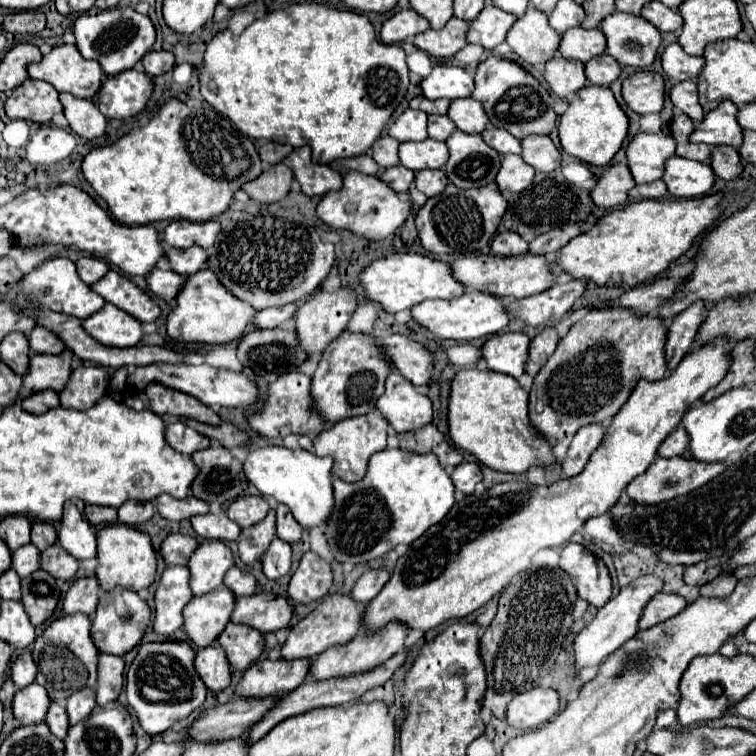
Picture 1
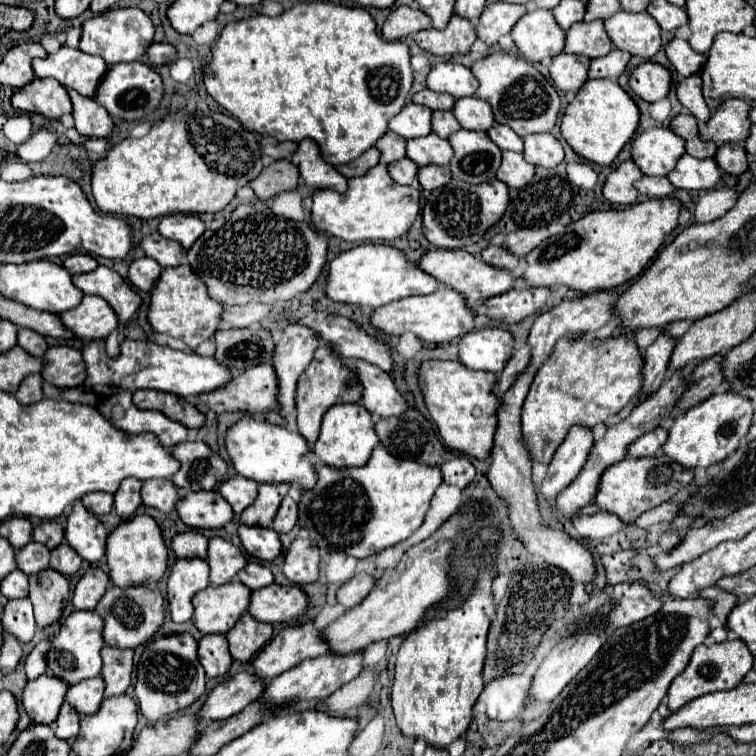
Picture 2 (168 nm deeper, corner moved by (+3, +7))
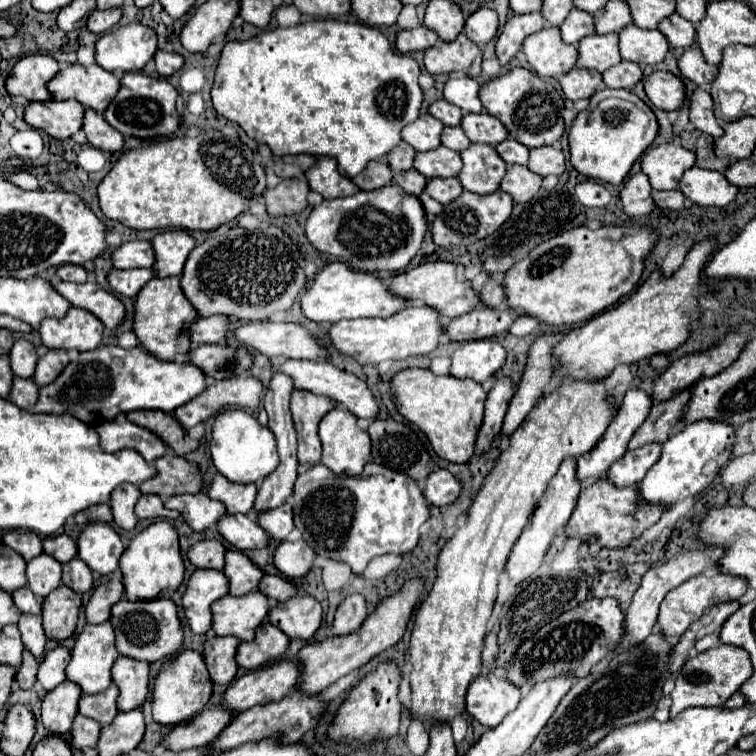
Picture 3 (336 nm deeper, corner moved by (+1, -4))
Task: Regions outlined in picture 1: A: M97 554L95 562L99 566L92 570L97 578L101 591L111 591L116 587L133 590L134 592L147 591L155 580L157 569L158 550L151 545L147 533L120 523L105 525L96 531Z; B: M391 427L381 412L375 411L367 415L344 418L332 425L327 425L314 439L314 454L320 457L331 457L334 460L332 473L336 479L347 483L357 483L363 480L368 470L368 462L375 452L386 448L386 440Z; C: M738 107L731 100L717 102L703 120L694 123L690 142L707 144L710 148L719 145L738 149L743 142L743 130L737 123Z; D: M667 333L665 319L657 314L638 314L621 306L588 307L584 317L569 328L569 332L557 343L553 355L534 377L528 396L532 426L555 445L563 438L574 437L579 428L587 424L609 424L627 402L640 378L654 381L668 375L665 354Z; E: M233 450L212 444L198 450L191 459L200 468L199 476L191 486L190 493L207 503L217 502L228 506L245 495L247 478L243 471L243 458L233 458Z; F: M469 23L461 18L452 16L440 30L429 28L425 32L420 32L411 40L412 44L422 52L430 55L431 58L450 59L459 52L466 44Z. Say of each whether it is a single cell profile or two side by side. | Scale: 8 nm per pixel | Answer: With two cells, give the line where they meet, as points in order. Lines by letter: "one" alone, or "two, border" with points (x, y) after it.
A: one
B: one
C: one
D: one
E: one
F: one

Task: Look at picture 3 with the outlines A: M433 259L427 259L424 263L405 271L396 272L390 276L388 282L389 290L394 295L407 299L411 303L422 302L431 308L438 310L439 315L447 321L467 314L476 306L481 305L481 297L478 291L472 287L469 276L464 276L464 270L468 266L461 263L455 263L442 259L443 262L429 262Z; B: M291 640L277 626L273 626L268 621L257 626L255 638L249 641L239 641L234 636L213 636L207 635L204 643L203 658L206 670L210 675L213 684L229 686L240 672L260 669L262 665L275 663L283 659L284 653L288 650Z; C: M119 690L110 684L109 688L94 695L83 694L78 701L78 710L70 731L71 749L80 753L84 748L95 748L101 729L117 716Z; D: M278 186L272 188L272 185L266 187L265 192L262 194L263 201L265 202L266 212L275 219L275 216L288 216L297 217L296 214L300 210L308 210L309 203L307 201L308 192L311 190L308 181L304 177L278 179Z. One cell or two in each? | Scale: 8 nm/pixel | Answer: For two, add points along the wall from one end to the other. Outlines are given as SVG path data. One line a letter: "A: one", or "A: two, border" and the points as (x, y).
A: one
B: two, border (239, 641), (234, 659), (240, 671)
C: two, border (77, 713), (94, 719), (102, 727)
D: one

